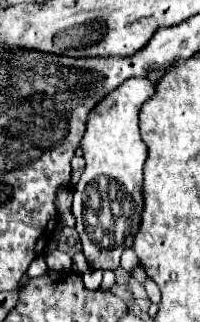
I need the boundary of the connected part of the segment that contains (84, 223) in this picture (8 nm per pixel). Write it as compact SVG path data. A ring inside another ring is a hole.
M148 78L126 80L122 88L116 88L90 112L86 124L86 136L82 138L82 152L86 158L86 168L74 186L72 214L76 218L76 230L84 246L84 254L92 268L110 268L120 266L120 256L126 248L132 248L134 236L142 222L144 198L142 198L142 168L148 158L148 146L140 136L138 112L146 100L156 94L156 84ZM104 188L108 192L104 192ZM108 204L112 212L112 222L104 222L100 216ZM94 218L94 220L90 220Z

